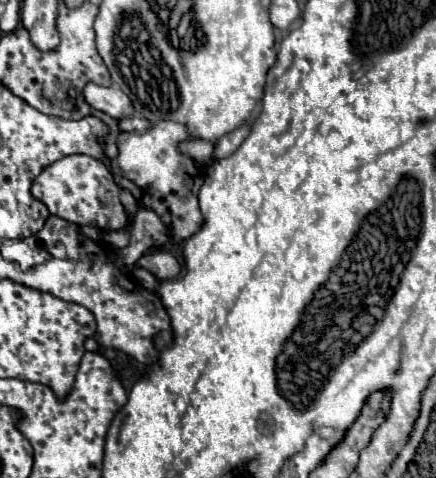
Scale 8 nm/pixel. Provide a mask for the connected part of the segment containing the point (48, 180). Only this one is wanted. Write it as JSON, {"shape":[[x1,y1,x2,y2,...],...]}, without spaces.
{"shape":[[66,156,60,164,50,164,32,182,32,196,50,208,50,214,74,224,94,224,100,232,122,230,128,226,128,214,118,198,118,186,102,160,92,156]]}

